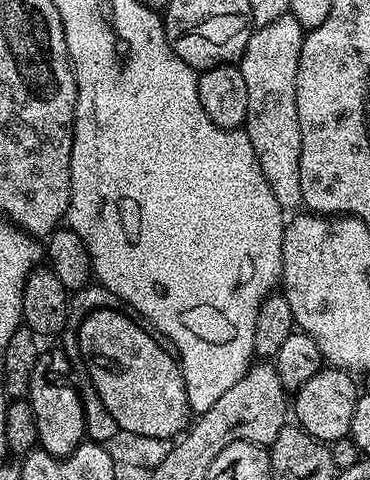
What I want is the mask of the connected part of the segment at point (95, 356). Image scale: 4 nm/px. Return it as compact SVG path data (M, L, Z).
M95 310L85 316L78 328L80 354L84 357L83 369L87 370L98 396L102 396L106 412L114 416L121 430L138 436L175 439L190 422L184 374L179 361L158 344L155 333L147 334L143 330L145 327L135 317L132 318L127 318L120 310Z

